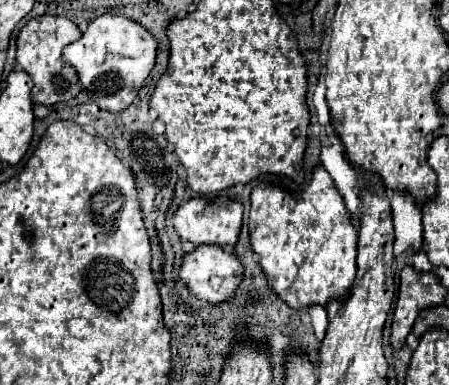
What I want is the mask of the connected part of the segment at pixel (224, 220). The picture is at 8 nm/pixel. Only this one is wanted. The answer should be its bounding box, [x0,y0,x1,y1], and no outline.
[173,196,243,246]

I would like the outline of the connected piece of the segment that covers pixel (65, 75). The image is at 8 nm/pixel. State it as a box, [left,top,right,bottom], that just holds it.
[17,16,81,106]

